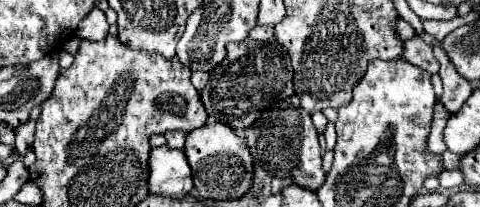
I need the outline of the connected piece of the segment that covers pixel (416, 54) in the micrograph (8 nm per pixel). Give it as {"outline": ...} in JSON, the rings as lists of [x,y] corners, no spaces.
{"outline":[[[412,37],[404,41],[402,59],[408,63],[414,63],[420,69],[426,69],[428,73],[438,73],[438,67],[440,67],[436,57],[432,55],[432,47],[426,45],[420,37]]]}

